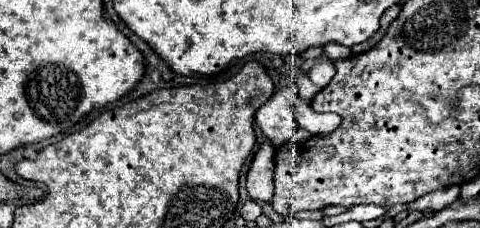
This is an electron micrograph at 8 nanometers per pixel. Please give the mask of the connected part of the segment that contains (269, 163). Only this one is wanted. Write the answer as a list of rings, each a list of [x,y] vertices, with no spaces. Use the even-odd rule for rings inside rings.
[[[261,144],[247,174],[247,192],[253,200],[271,202],[273,170],[275,170],[275,148],[271,144]]]

